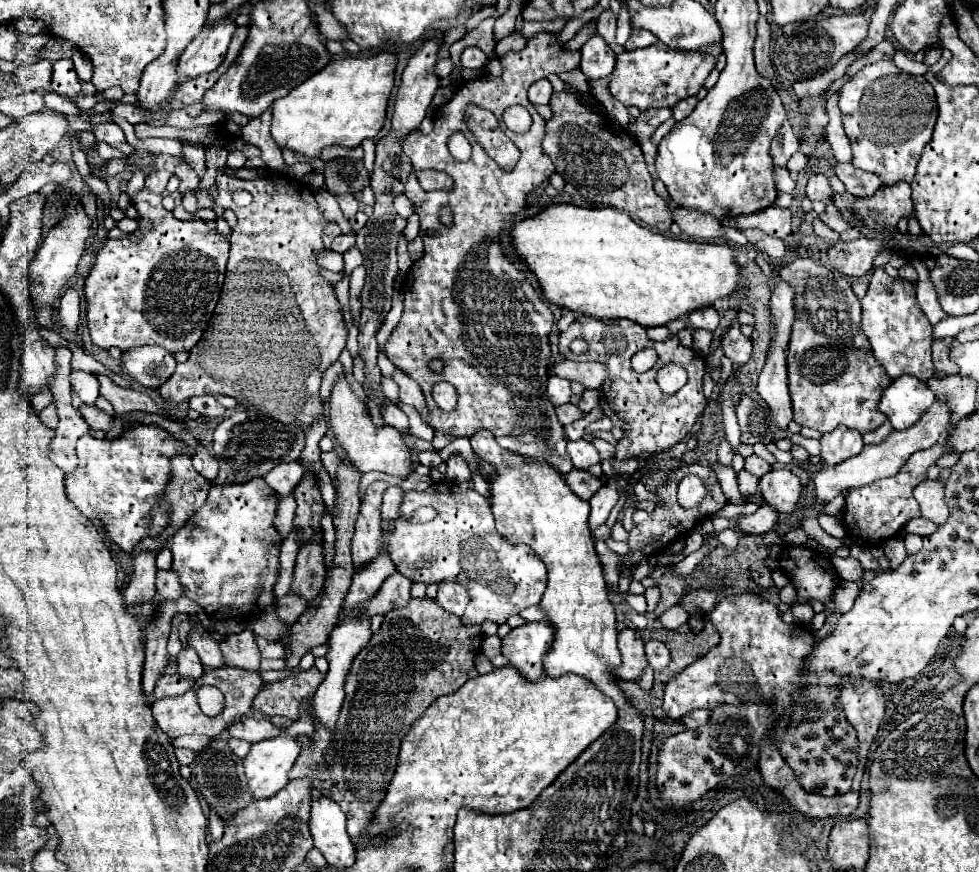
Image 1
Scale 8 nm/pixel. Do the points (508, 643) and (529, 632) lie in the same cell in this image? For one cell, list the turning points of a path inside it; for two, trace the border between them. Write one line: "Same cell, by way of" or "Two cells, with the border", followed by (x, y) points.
Same cell, by way of (517, 631)

